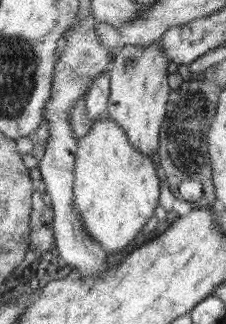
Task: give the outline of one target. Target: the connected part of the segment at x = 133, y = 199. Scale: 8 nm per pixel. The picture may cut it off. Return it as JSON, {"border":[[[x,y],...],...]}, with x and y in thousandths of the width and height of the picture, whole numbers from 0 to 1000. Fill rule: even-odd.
{"border":[[[487,361],[412,377],[398,404],[341,435],[332,488],[327,627],[367,698],[473,784],[558,769],[704,633],[712,562],[681,500],[575,441],[544,398]]]}

